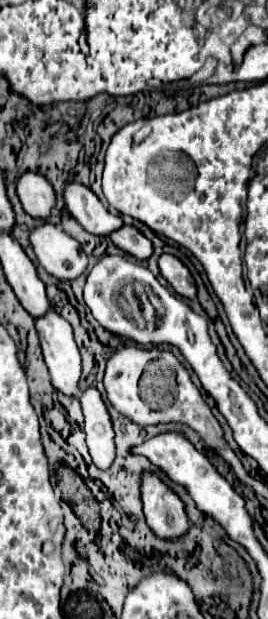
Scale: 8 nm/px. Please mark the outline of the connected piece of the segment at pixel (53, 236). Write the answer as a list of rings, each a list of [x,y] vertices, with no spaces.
[[[45,223],[31,231],[31,247],[45,267],[45,271],[57,279],[75,279],[87,267],[87,255],[79,251],[79,243],[69,237],[61,227]]]

